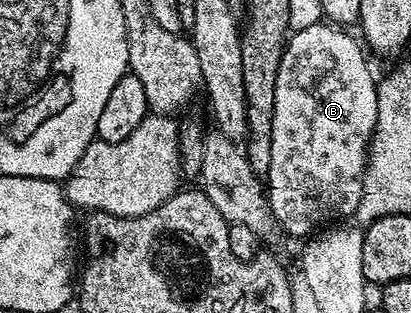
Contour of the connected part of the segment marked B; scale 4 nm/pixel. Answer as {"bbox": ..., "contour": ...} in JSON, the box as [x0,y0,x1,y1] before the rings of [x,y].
{"bbox":[265,21,378,239],"contour":[[[320,21],[312,28],[295,30],[287,37],[286,46],[282,49],[282,59],[280,68],[276,72],[276,104],[272,112],[272,164],[265,174],[265,181],[268,183],[268,197],[270,200],[270,210],[274,213],[275,221],[279,227],[282,226],[290,234],[305,239],[313,235],[319,228],[329,227],[339,220],[346,220],[349,216],[357,215],[360,196],[364,188],[364,176],[366,175],[366,160],[370,153],[370,138],[374,135],[376,128],[376,112],[378,111],[378,82],[376,74],[370,71],[370,66],[366,63],[366,58],[362,55],[364,46],[357,37],[350,35],[345,29],[334,24],[327,24]]]}

